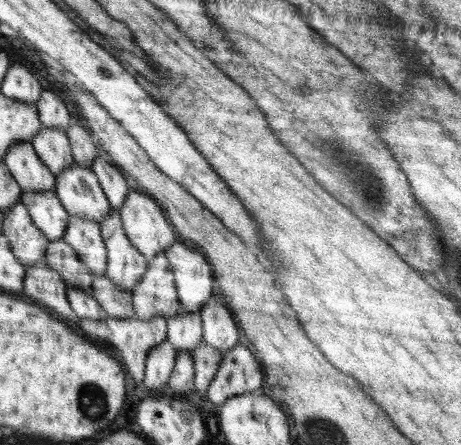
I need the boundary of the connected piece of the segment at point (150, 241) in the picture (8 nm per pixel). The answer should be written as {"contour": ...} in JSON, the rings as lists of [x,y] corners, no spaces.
{"contour":[[[134,188],[128,190],[120,208],[120,218],[129,242],[147,262],[168,250],[177,239],[160,206],[148,194]]]}

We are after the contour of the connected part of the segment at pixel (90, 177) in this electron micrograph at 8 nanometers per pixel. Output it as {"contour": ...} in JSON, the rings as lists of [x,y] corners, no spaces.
{"contour":[[[76,162],[56,178],[55,192],[69,216],[80,216],[101,225],[113,211],[92,168],[78,166]]]}

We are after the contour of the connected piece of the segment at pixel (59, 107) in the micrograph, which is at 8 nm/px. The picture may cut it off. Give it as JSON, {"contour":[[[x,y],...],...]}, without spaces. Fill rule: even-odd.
{"contour":[[[42,90],[35,104],[43,128],[67,131],[74,121],[64,101],[51,90]]]}

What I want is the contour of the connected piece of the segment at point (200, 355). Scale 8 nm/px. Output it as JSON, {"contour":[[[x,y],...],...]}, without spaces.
{"contour":[[[204,340],[200,342],[200,346],[192,352],[191,356],[194,360],[194,386],[195,392],[200,396],[204,395],[212,382],[212,378],[218,372],[218,366],[222,360],[222,355],[218,350],[214,350],[208,346]]]}

